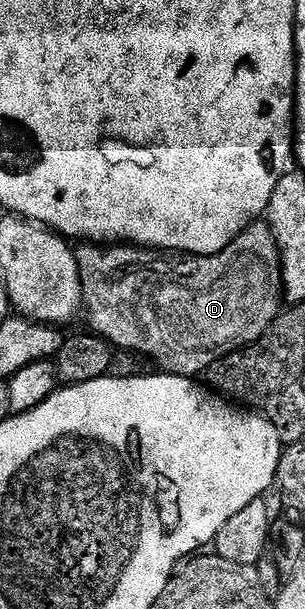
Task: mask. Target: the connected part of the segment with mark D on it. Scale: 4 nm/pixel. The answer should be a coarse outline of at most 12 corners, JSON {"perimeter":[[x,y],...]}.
{"perimeter":[[268,223],[219,253],[76,248],[84,318],[200,376],[283,310]]}

